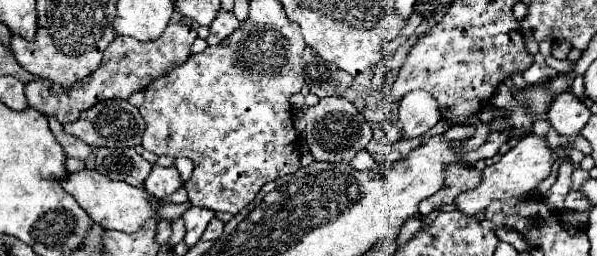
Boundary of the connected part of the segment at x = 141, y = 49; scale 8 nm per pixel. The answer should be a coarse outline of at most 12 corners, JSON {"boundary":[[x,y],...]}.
{"boundary":[[169,23],[147,43],[115,37],[69,89],[43,79],[27,101],[59,123],[129,99],[185,63],[197,31]]}

